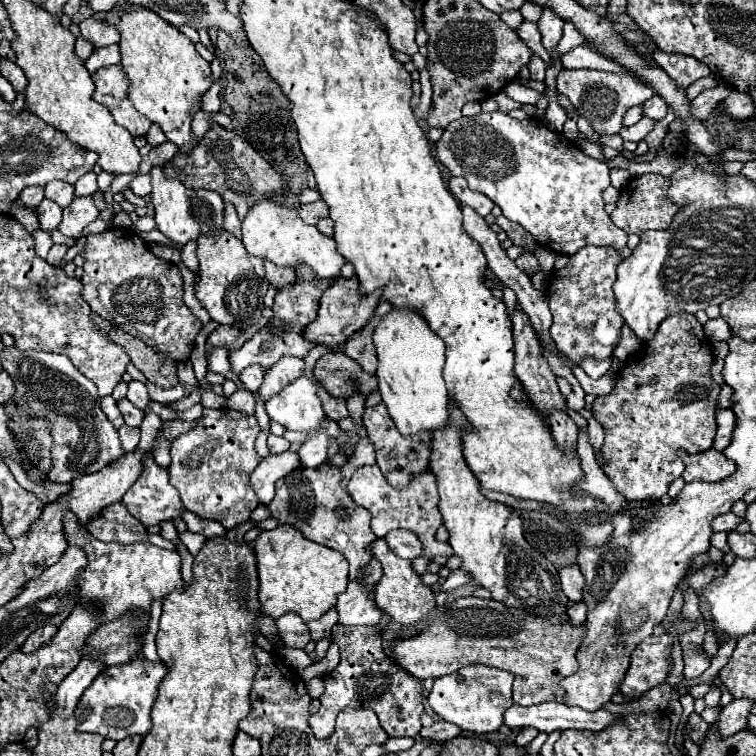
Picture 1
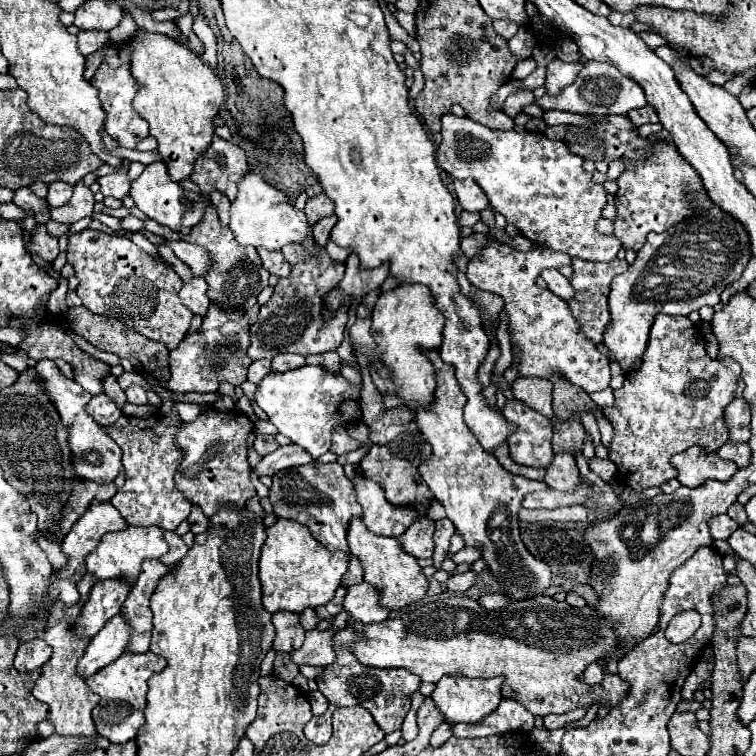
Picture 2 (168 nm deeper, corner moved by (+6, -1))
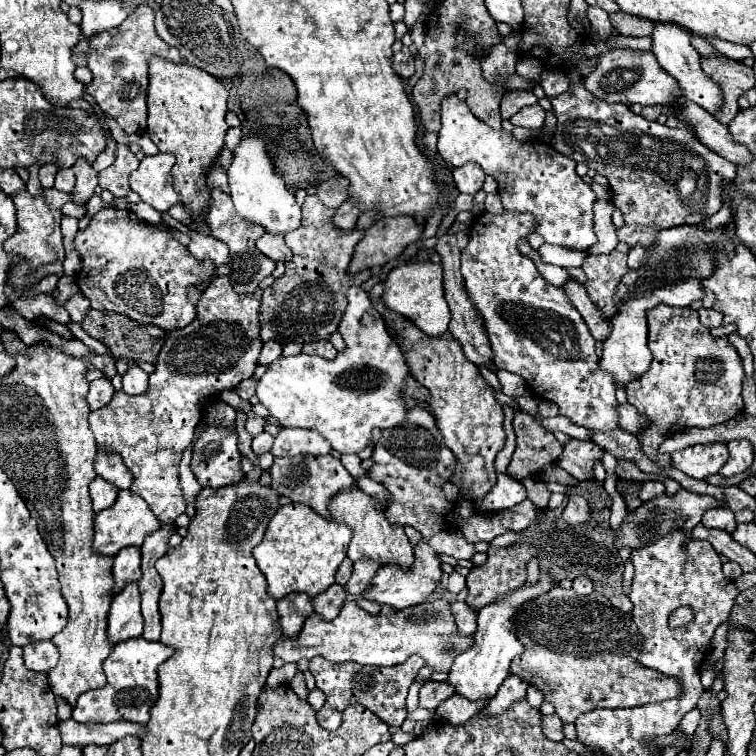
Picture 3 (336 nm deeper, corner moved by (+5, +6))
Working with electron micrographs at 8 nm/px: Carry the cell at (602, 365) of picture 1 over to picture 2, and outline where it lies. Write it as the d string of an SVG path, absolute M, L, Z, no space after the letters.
M492 242L482 248L466 268L466 276L472 286L488 290L504 300L504 312L508 318L508 334L512 340L514 364L518 364L518 374L528 378L552 380L554 376L568 380L570 384L592 394L604 390L610 384L610 362L604 354L596 350L590 338L580 330L580 324L572 316L568 302L558 298L554 292L544 290L536 284L540 276L538 256L560 254L552 250L530 250L518 252L508 244Z

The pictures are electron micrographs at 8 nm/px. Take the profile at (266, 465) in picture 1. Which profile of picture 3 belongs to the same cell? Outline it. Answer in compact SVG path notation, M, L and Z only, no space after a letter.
M281 429L273 443L273 457L295 455L327 455L331 445L315 431L309 429Z

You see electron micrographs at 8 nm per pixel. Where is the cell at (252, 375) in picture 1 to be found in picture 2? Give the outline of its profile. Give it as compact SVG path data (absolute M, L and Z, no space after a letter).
M264 358L264 360L254 360L252 366L248 368L248 380L254 382L254 384L258 384L258 382L262 380L262 376L270 372L270 364L272 364L272 362L266 360L266 358Z

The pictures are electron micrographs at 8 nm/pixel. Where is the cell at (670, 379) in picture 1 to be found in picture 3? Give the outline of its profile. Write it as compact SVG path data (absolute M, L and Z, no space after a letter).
M661 303L647 313L647 319L653 361L643 377L625 385L625 391L627 401L639 411L639 417L645 419L645 427L637 433L641 449L661 467L657 475L669 477L665 469L671 467L671 455L659 451L661 441L671 437L677 429L711 427L741 413L741 383L745 373L741 357L735 347L727 343L727 337L713 339L691 307L669 307Z

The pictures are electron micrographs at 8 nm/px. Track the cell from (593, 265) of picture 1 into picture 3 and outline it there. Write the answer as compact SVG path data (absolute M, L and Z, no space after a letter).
M611 251L607 255L587 255L581 269L587 275L585 289L589 297L595 301L599 311L611 319L617 313L613 293L621 277L629 271L627 255L619 251Z

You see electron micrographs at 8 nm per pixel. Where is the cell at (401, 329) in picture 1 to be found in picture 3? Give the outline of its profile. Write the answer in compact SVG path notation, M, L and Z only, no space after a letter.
M431 261L399 265L387 275L383 287L385 287L385 291L383 291L381 299L387 309L411 319L427 335L439 337L447 331L451 315L449 315L447 301L443 297L443 269L441 269L441 265L431 263Z

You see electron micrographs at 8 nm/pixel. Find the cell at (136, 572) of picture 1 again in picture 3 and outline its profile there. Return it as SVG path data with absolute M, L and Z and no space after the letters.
M131 491L118 492L117 503L101 513L95 515L95 535L93 535L93 551L97 555L117 555L121 549L125 547L141 547L143 539L151 533L155 533L157 529L161 529L161 521L157 521L157 517L153 515L153 511L145 505L145 501L141 501L141 497L133 495Z

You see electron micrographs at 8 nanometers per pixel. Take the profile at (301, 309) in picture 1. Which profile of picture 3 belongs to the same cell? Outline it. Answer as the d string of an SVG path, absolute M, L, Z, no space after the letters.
M307 195L301 225L285 235L287 247L293 251L293 259L285 265L283 277L263 291L259 319L261 319L261 341L279 341L287 345L291 341L309 343L329 339L337 331L337 325L345 313L347 289L359 285L359 277L347 275L347 265L353 255L353 247L363 237L363 231L341 231L331 225L333 209L321 205L315 195Z

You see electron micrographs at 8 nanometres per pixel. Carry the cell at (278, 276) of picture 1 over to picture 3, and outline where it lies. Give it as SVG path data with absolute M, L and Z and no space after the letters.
M265 233L263 237L257 239L257 249L259 249L263 255L271 257L273 261L283 261L283 263L287 263L289 257L291 257L291 251L289 251L289 247L285 245L283 235L269 235L269 233Z

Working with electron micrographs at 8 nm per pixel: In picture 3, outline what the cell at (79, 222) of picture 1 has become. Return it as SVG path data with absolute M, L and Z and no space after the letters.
M79 159L75 165L73 165L73 171L75 171L75 177L77 177L77 185L71 193L73 197L73 203L77 205L85 205L93 193L95 193L95 187L97 187L97 173L93 171L93 167L87 163L87 159Z

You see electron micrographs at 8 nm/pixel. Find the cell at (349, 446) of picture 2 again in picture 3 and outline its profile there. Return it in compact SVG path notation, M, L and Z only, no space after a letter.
M343 454L340 460L355 481L359 477L369 476L369 472L361 467L361 459L356 454Z

